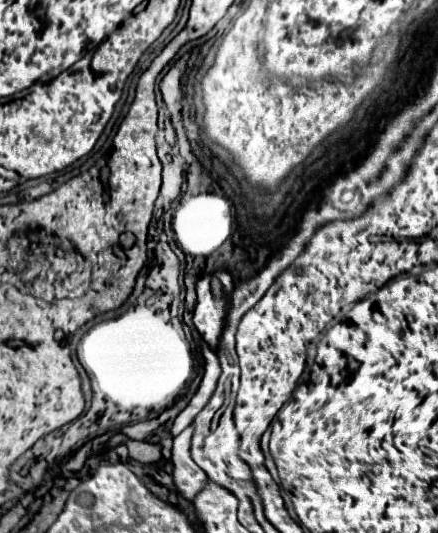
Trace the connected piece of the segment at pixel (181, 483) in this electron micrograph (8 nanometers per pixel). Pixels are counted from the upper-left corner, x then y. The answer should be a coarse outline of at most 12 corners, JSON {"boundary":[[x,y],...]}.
{"boundary":[[195,427],[173,439],[177,491],[193,499],[205,481],[191,457]]}

